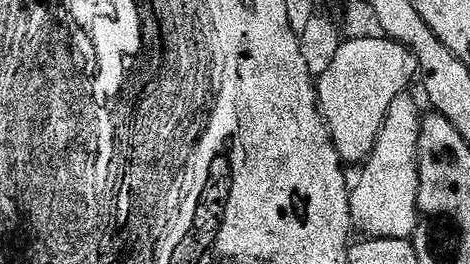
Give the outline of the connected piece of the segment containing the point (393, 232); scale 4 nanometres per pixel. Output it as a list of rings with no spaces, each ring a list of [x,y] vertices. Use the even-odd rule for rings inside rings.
[[[410,93],[393,100],[378,132],[371,155],[362,165],[363,173],[351,188],[351,218],[356,229],[364,228],[371,238],[411,240],[418,220],[419,138],[422,113]]]

